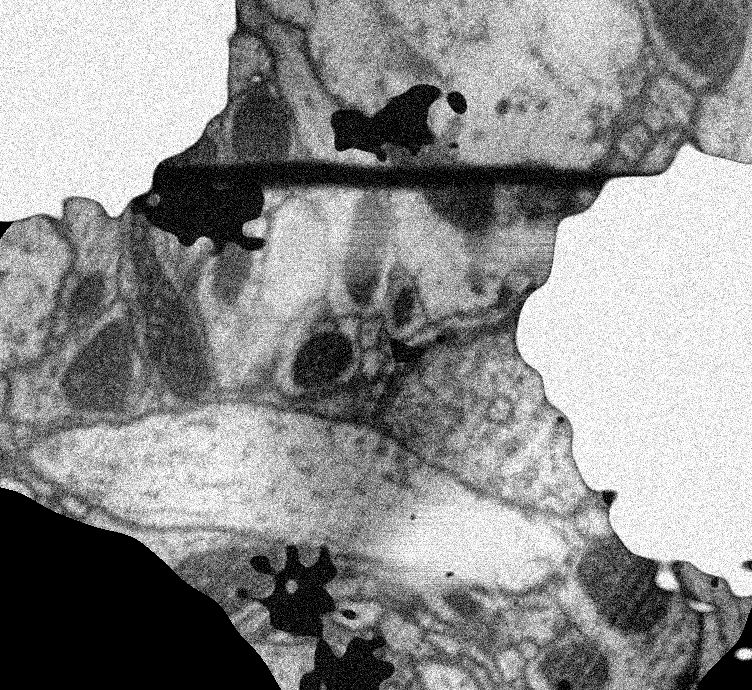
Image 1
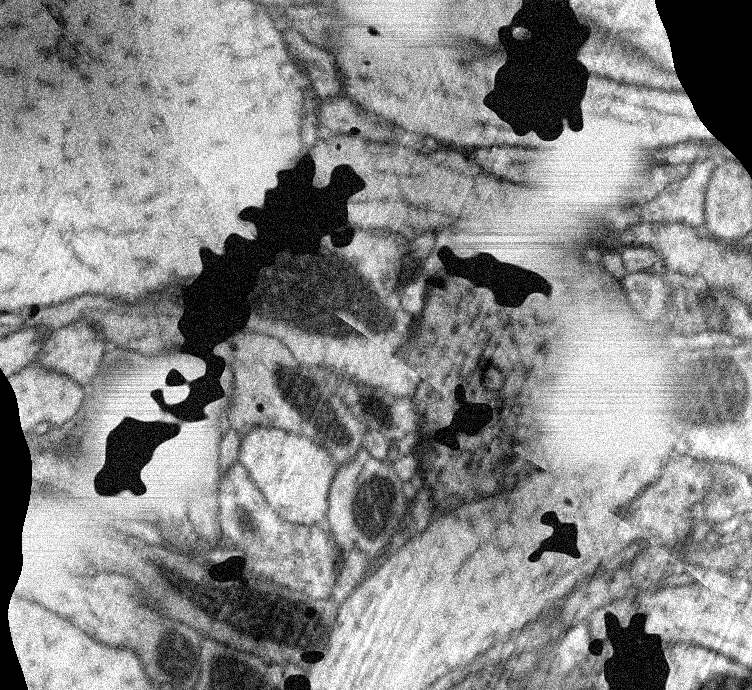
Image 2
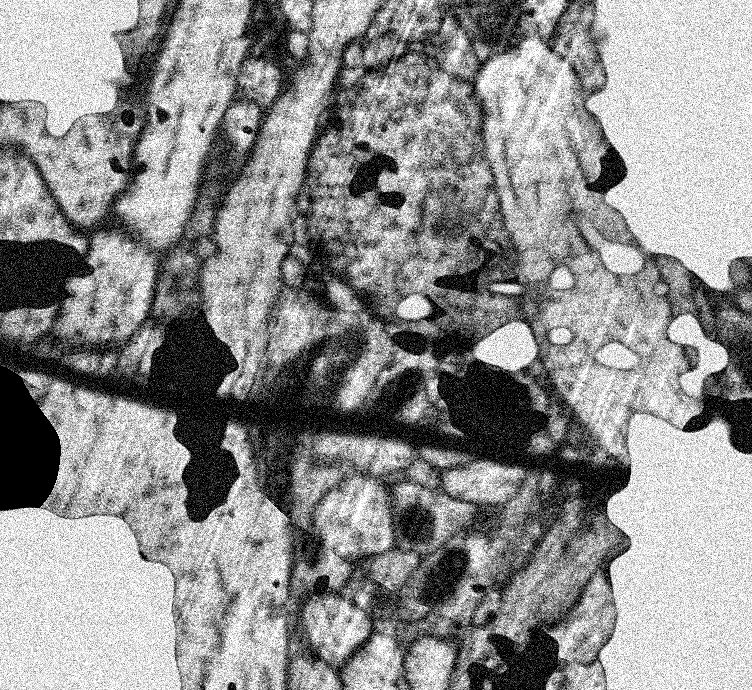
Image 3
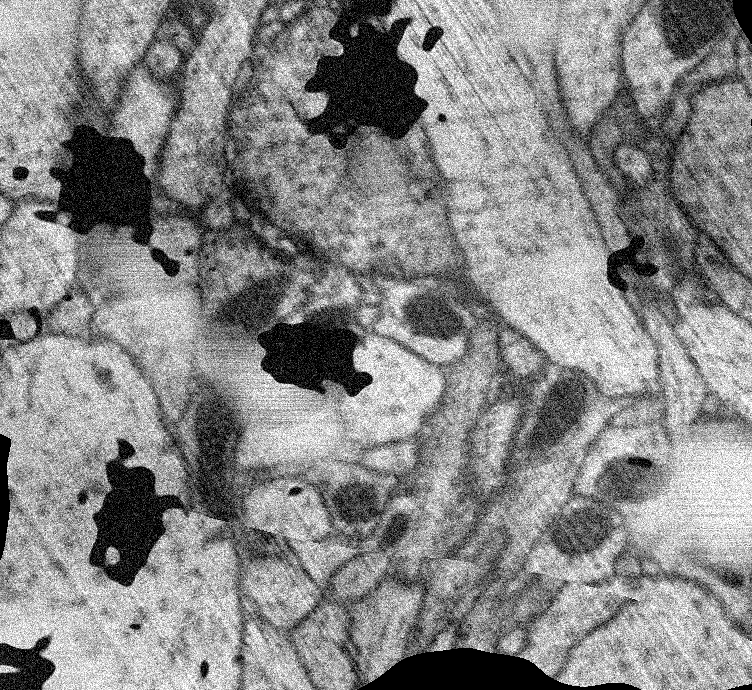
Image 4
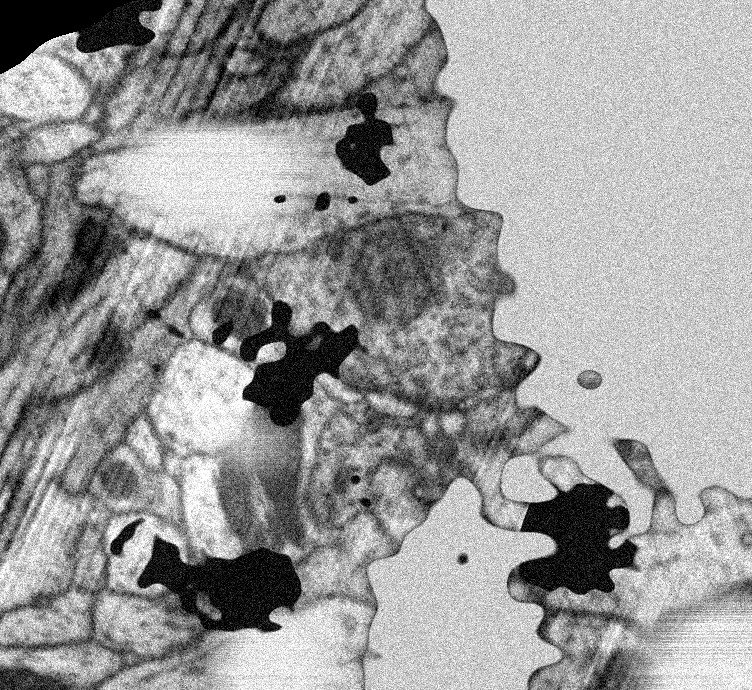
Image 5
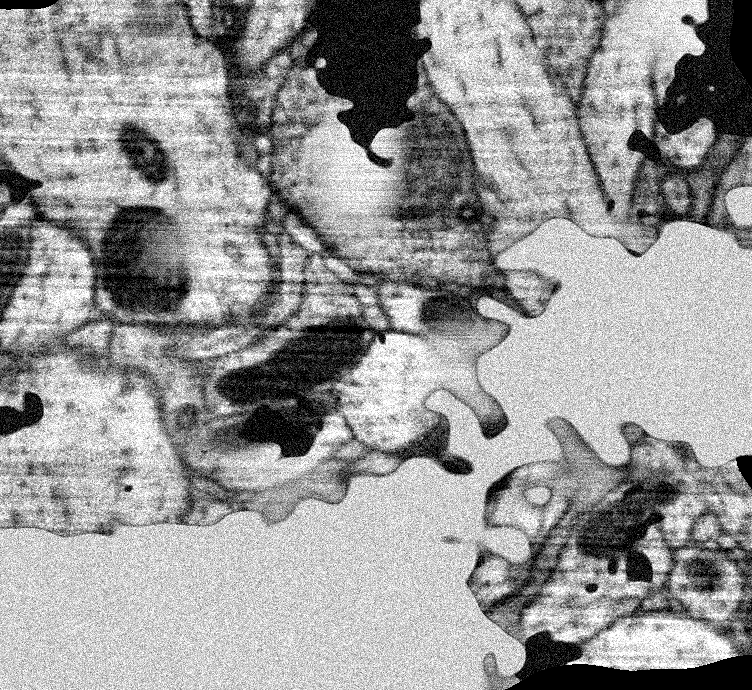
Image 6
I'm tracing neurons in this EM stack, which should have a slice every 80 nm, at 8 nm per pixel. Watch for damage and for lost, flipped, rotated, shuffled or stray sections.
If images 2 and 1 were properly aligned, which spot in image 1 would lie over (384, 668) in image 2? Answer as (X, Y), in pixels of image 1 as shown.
(211, 479)

